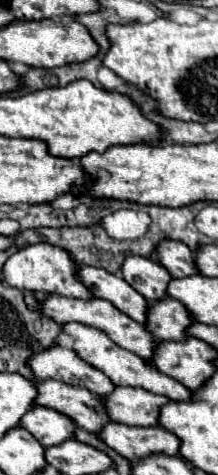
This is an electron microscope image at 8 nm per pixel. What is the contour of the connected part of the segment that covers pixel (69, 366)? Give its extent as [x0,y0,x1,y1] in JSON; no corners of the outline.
[26,346,114,394]

